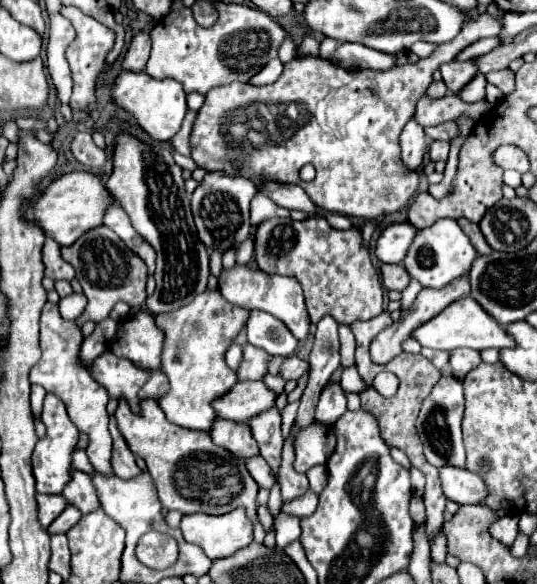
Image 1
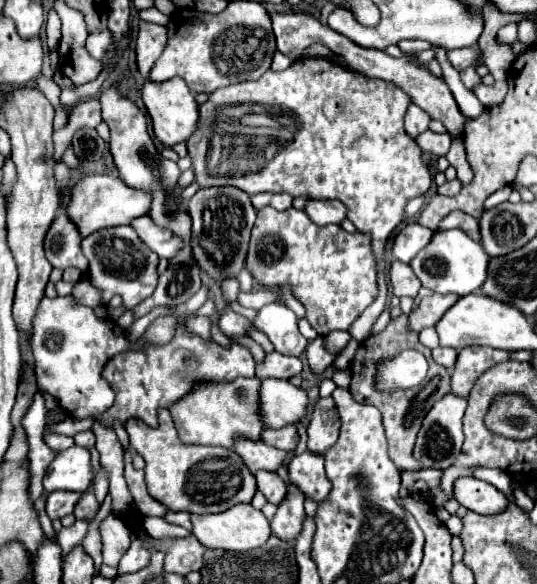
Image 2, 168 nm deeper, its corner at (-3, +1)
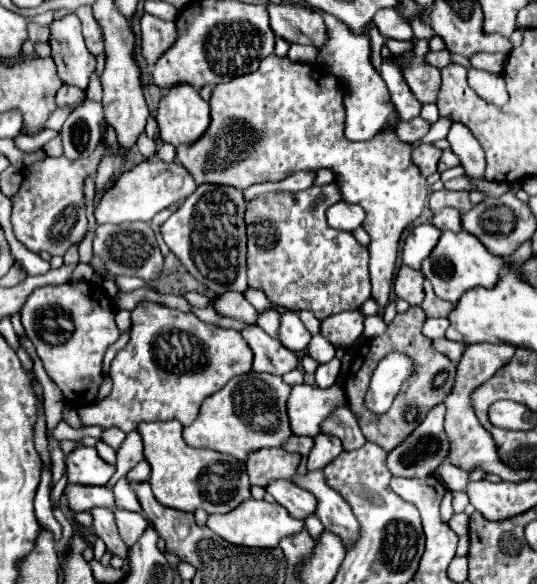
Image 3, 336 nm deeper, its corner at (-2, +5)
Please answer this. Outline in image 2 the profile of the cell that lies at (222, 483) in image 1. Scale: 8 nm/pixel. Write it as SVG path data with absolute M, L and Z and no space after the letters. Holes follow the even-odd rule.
M160 410L158 416L158 428L150 428L142 420L126 422L130 448L136 450L146 462L146 484L154 500L164 504L170 512L184 510L190 514L218 514L230 510L236 504L252 500L256 494L256 480L236 452L220 446L180 444L170 412Z

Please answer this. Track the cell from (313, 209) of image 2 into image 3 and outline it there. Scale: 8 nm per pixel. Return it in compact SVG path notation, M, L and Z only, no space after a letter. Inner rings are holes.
M341 200L341 202L333 204L333 206L329 206L325 216L327 216L327 224L329 224L331 228L351 232L351 230L355 230L357 226L361 226L365 212L363 212L363 208L359 208L359 206L355 206L355 204L347 204L347 202Z

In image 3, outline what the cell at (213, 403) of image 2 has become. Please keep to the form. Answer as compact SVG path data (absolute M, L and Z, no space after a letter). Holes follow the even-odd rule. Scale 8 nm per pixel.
M249 372L229 380L225 388L209 396L199 410L193 424L183 428L183 440L195 448L211 448L217 452L231 454L239 460L247 460L247 454L259 448L281 446L291 436L287 420L287 386L279 376Z

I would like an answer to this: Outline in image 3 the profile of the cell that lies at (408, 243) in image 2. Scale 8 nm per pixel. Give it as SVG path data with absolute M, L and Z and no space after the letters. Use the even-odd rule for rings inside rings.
M417 224L415 228L411 228L403 246L403 264L419 268L421 262L427 258L427 252L435 248L435 240L439 240L439 236L441 230L433 224Z

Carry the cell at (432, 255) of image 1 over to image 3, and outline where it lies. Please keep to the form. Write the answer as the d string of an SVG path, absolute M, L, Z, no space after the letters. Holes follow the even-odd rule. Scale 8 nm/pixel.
M445 230L441 234L437 246L433 248L433 252L423 260L421 272L431 282L433 290L439 298L455 304L461 298L461 294L467 292L469 288L475 288L475 286L491 288L491 286L495 286L495 282L499 280L501 266L503 266L503 258L487 252L487 248L483 248L483 244L479 244L479 240L475 236L471 236L469 232Z

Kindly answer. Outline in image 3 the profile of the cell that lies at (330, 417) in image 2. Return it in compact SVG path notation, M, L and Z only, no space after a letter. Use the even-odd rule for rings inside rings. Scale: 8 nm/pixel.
M317 434L315 436L315 444L309 452L309 462L307 462L307 470L317 470L317 468L325 468L325 464L329 460L333 460L335 456L339 456L339 452L343 450L341 440L329 434Z

